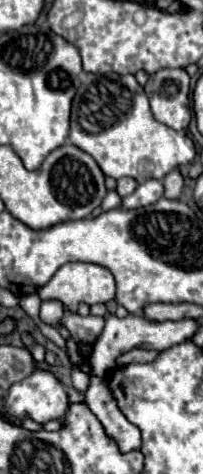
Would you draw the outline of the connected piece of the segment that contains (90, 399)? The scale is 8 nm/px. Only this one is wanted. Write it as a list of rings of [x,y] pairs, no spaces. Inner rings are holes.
[[[91,377],[91,383],[85,391],[85,405],[99,419],[105,435],[117,443],[121,453],[129,453],[141,447],[139,429],[133,423],[129,423],[125,415],[119,411],[103,379]]]

